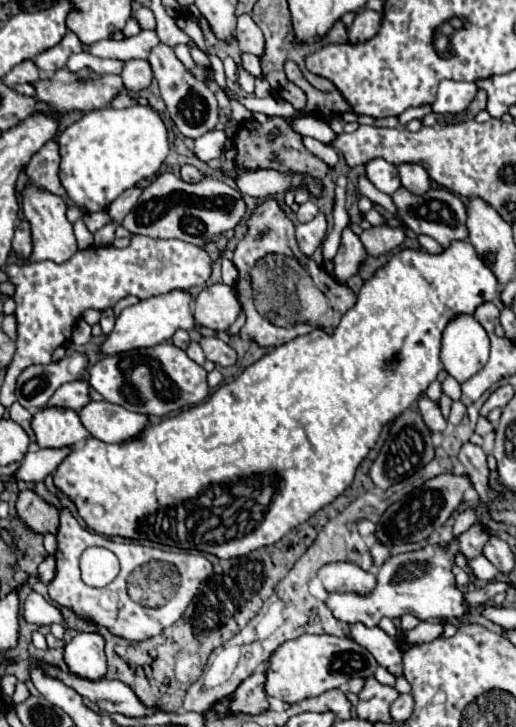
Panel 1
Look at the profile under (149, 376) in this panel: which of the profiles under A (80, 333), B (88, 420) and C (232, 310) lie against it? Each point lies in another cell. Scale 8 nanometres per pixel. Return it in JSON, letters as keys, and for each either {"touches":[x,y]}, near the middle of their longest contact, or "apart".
{"A":"apart","B":{"touches":[128,409]},"C":"apart"}

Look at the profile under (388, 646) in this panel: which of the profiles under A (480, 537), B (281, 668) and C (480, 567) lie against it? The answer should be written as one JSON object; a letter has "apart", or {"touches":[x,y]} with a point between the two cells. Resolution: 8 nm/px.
{"A":{"touches":[363,624]},"B":{"touches":[364,649]},"C":"apart"}

